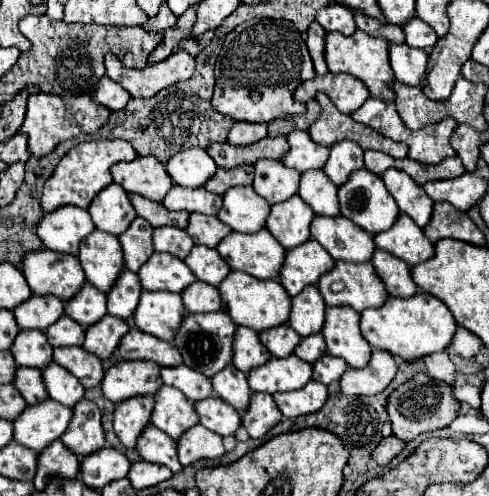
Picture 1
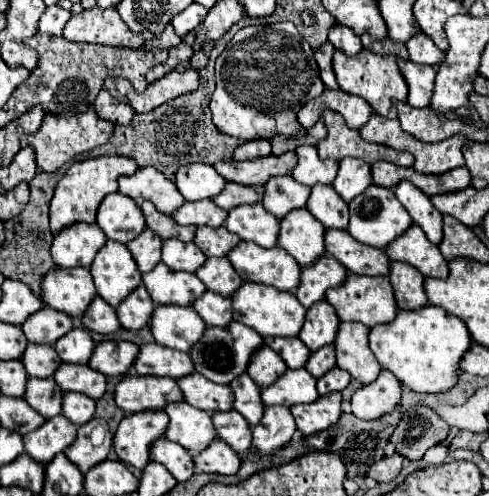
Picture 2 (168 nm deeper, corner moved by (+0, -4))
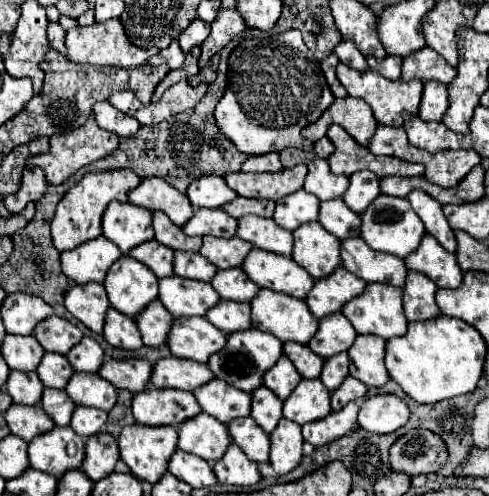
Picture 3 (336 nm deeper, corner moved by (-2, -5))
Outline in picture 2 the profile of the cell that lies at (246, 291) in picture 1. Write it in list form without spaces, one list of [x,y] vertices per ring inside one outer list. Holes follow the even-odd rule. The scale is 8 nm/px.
[[[244,283],[232,297],[232,305],[234,305],[234,319],[238,323],[256,329],[262,337],[296,337],[306,317],[306,309],[300,305],[294,293],[272,289],[272,285]]]

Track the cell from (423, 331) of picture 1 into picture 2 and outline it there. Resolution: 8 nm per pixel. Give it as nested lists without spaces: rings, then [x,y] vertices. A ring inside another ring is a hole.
[[[426,305],[416,311],[398,311],[396,319],[386,325],[376,325],[370,331],[370,349],[376,355],[382,369],[390,371],[402,385],[410,387],[416,393],[446,393],[458,383],[458,367],[466,351],[472,347],[472,337],[462,319],[450,315],[442,307]]]

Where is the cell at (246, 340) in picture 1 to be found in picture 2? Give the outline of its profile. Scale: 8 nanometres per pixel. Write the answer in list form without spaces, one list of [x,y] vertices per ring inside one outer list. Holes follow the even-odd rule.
[[[264,345],[260,351],[254,353],[248,367],[248,375],[252,377],[252,381],[256,381],[256,385],[268,387],[274,385],[278,377],[286,373],[286,369],[288,365],[284,365],[284,359],[276,355],[276,351],[268,349],[268,345]]]

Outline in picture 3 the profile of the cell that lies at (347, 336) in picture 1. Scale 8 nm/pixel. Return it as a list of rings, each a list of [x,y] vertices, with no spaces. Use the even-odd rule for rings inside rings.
[[[358,334],[348,350],[350,374],[366,386],[384,386],[390,378],[384,366],[384,344],[386,340],[374,334]]]

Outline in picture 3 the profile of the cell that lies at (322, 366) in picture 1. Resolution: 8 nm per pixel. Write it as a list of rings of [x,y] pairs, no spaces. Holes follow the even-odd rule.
[[[348,376],[348,378],[346,378],[336,390],[332,390],[332,394],[330,394],[332,410],[340,410],[346,402],[358,400],[358,398],[366,396],[366,392],[368,392],[368,388],[366,388],[362,382],[358,382],[356,378]]]

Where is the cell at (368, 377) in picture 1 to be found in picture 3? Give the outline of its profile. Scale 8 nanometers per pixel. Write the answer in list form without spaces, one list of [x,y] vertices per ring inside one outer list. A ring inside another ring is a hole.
[[[378,394],[362,402],[358,412],[358,424],[368,432],[388,434],[404,426],[408,414],[408,406],[402,398],[394,394]]]

